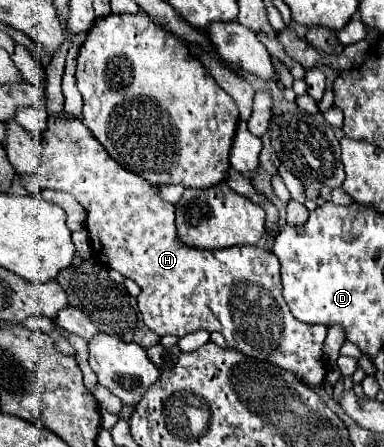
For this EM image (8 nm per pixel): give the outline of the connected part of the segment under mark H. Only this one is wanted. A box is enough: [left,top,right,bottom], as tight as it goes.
[20,110,328,384]

